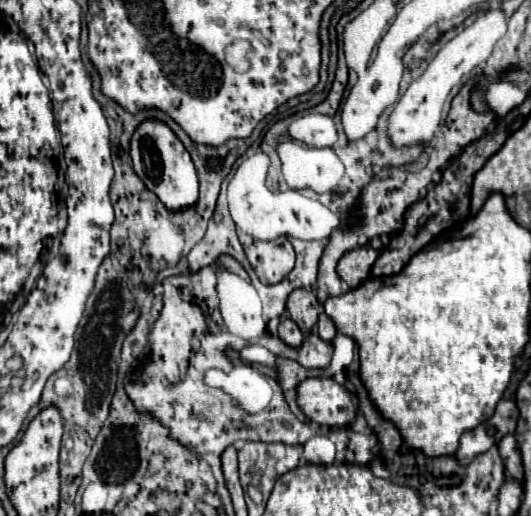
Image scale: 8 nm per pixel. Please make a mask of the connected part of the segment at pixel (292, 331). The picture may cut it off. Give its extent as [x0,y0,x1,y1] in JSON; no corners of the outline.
[278,319,302,349]

